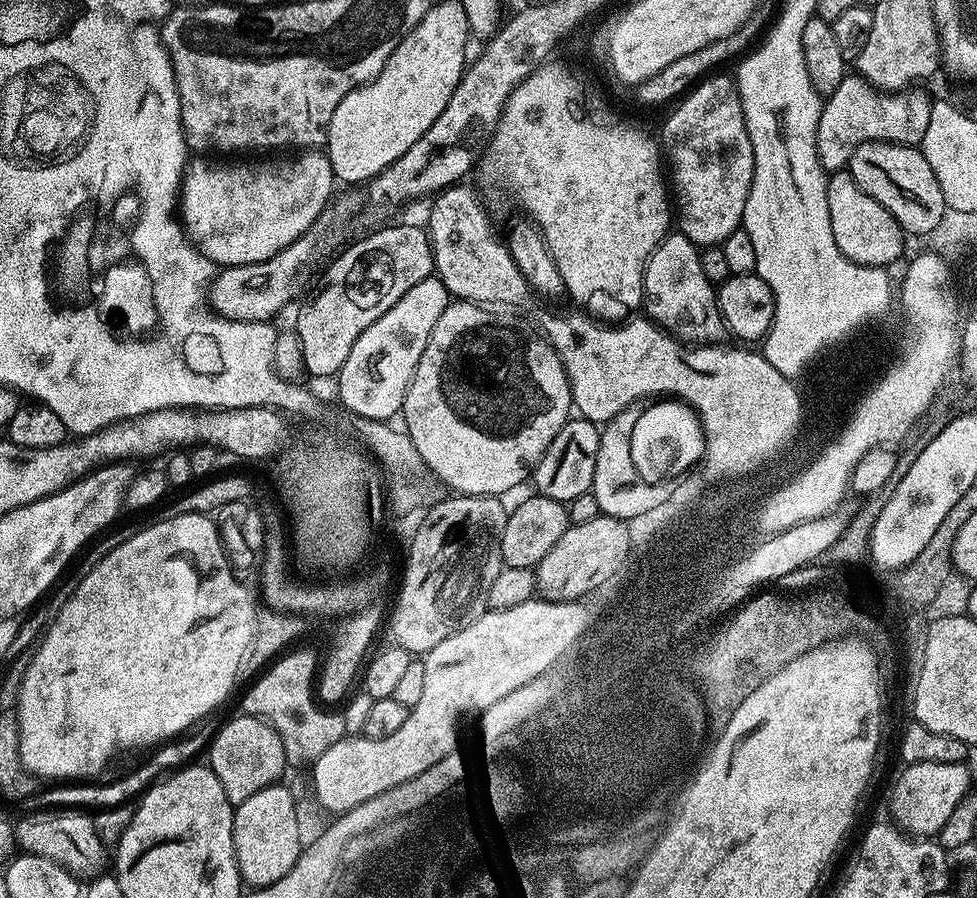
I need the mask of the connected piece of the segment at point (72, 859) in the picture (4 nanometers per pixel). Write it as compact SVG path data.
M26 816L14 826L19 849L30 856L41 856L61 864L77 878L92 878L104 864L106 845L95 832L93 817L88 816Z

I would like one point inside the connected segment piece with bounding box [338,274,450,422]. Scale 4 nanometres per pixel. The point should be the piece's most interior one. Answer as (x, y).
(373, 382)

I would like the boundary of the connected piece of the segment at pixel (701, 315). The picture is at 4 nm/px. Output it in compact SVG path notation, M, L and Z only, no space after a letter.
M679 230L665 236L660 246L652 251L652 256L644 267L644 300L646 308L648 304L647 319L685 345L708 346L713 342L723 341L720 339L724 334L726 336L726 323L723 313L720 312L717 289L708 281L706 274L702 274L702 262L697 245Z

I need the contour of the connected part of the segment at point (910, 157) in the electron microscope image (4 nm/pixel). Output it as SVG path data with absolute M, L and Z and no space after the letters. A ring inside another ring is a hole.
M885 139L867 140L854 150L846 168L859 188L892 211L905 233L922 238L941 221L946 209L942 187L919 147Z

